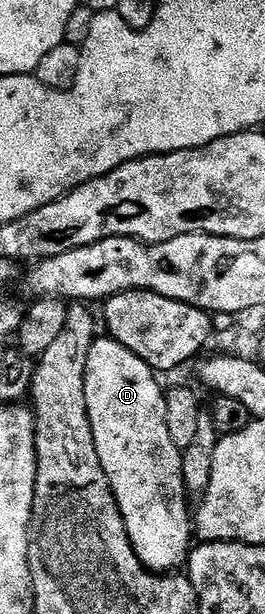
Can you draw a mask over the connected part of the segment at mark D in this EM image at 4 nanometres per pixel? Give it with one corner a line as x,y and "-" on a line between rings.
96,338
93,346
89,350
89,362
85,370
85,406
89,414
89,422
93,430
93,442
97,446
97,458
101,458
101,466
105,470
105,478
109,478
111,489
115,495
117,506
121,510
121,518
125,522
125,530
129,534
129,542
133,546
133,550
137,554
137,558
148,570
156,574
171,574
188,563
193,547
193,512
187,509
189,497
187,487
183,481
181,474
181,462
183,461
183,453
173,442
172,436
169,435
169,426
165,418
165,388
159,385
160,377
154,368
150,368
141,358
137,358
137,354
133,354
129,350
125,350
125,346
121,346
121,342
110,338

